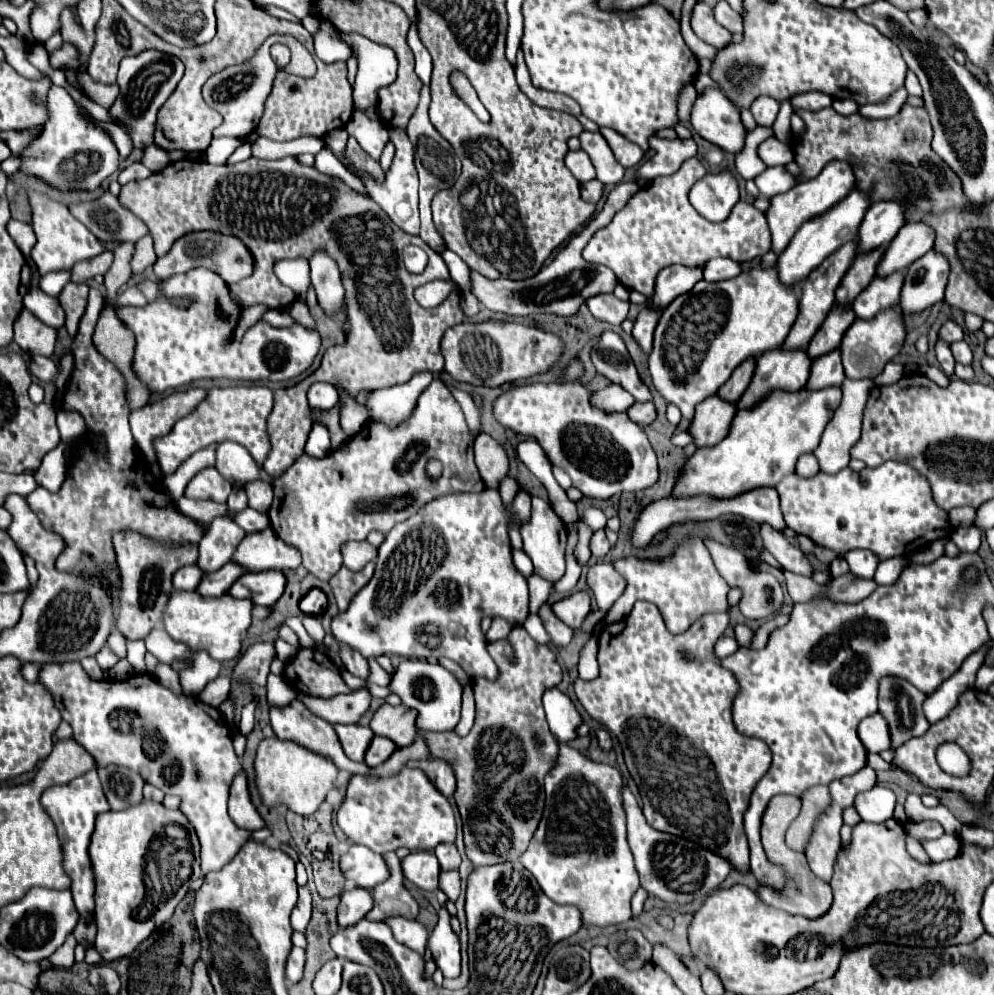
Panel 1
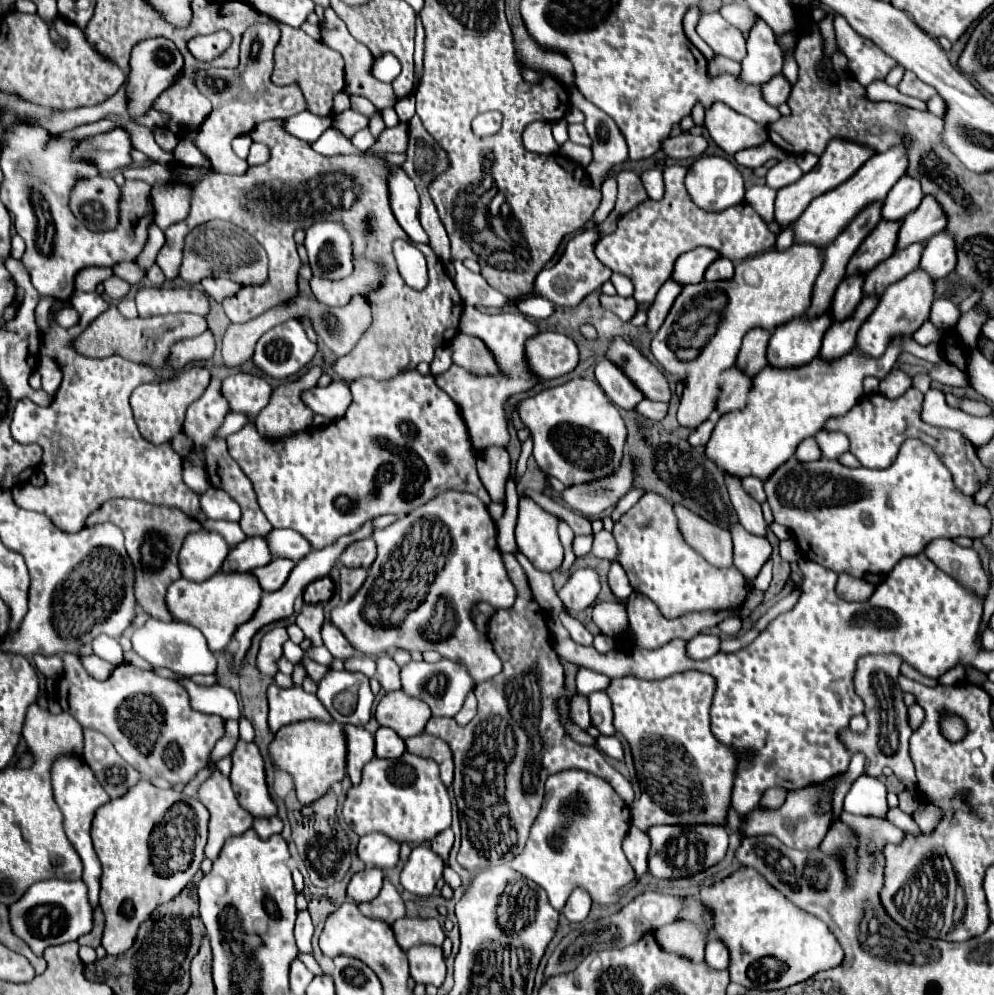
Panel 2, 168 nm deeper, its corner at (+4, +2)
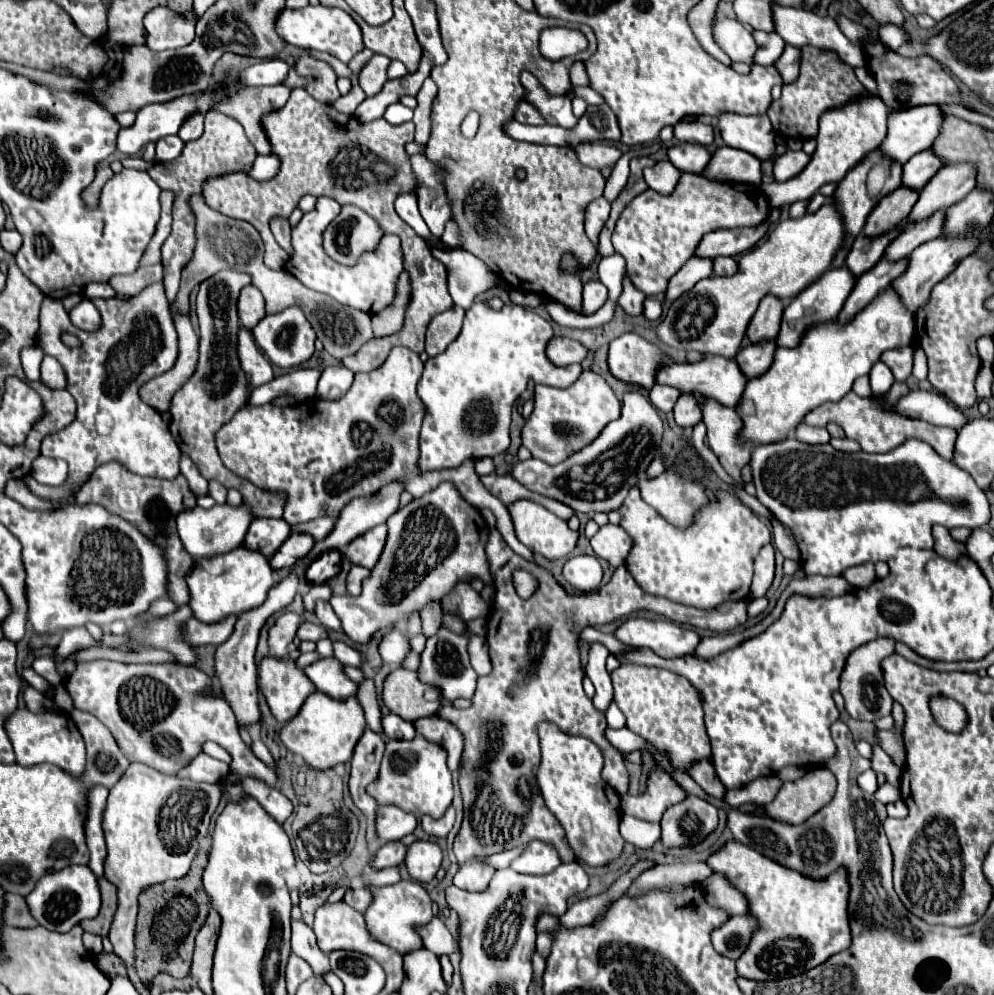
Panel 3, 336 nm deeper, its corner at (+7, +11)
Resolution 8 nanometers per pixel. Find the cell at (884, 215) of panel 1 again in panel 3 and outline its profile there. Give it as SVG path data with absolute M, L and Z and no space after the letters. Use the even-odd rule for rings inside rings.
M927 149L917 155L913 155L905 165L903 165L903 187L907 189L923 189L923 185L941 169L941 161Z

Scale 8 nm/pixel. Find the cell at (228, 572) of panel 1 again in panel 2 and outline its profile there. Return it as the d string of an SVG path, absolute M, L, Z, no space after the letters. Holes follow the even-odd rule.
M252 536L230 550L230 556L226 558L222 570L224 572L230 572L230 570L250 572L254 568L266 566L270 560L272 560L272 552L268 548L268 542L260 536Z

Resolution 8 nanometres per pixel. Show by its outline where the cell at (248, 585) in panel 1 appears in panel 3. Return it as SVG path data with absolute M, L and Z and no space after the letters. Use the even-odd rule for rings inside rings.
M295 533L295 535L291 535L291 537L279 547L279 551L275 551L275 555L269 559L271 569L281 571L281 569L293 567L301 557L305 557L305 555L311 551L313 543L315 543L315 541L311 539L311 535L305 535L305 533Z

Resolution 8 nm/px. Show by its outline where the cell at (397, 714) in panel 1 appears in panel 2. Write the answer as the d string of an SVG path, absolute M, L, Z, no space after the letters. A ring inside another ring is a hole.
M394 690L380 700L374 716L380 726L396 730L398 736L406 740L424 732L424 726L430 720L432 712L426 702L414 696L406 696L404 690Z

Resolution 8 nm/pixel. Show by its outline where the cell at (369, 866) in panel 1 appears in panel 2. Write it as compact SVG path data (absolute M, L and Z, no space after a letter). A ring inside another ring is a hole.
M372 832L360 838L358 856L366 866L378 866L390 870L398 864L400 842L386 836L384 832Z

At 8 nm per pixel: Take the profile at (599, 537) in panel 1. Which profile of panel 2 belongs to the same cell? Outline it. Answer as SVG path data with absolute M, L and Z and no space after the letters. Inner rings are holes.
M602 530L598 534L594 534L594 546L592 546L592 554L596 558L606 558L610 562L616 560L618 556L618 546L616 546L616 540L610 532Z

